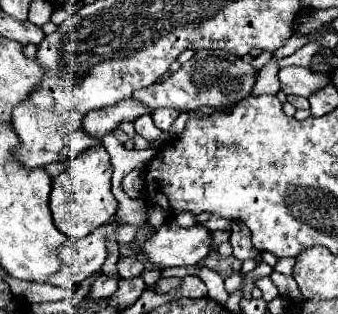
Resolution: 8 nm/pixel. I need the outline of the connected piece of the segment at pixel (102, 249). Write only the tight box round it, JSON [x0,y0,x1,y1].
[48,219,124,289]

